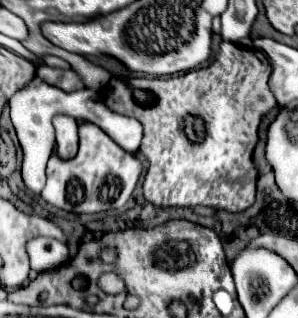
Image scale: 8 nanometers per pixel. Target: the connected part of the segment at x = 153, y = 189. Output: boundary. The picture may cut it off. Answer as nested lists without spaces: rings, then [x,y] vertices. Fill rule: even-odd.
[[[222,41],[216,59],[200,69],[192,69],[178,75],[155,78],[131,78],[126,81],[112,77],[102,93],[102,101],[116,113],[134,117],[144,127],[144,139],[140,151],[150,163],[142,189],[146,201],[158,207],[196,207],[206,205],[238,213],[248,209],[256,201],[258,169],[252,161],[254,147],[258,143],[258,129],[262,117],[276,107],[276,99],[268,89],[270,65],[260,51],[240,47],[236,43]],[[132,89],[142,89],[154,95],[154,103],[138,103]]]

